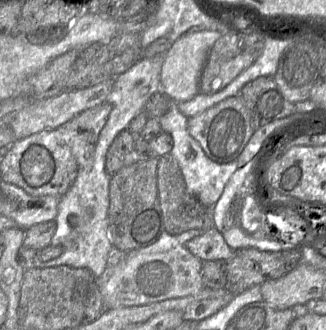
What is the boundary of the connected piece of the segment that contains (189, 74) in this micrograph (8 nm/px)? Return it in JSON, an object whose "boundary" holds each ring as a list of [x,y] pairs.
{"boundary":[[[211,30],[187,31],[167,51],[160,74],[161,91],[177,103],[192,100],[200,93],[200,78],[209,51],[221,33]]]}

